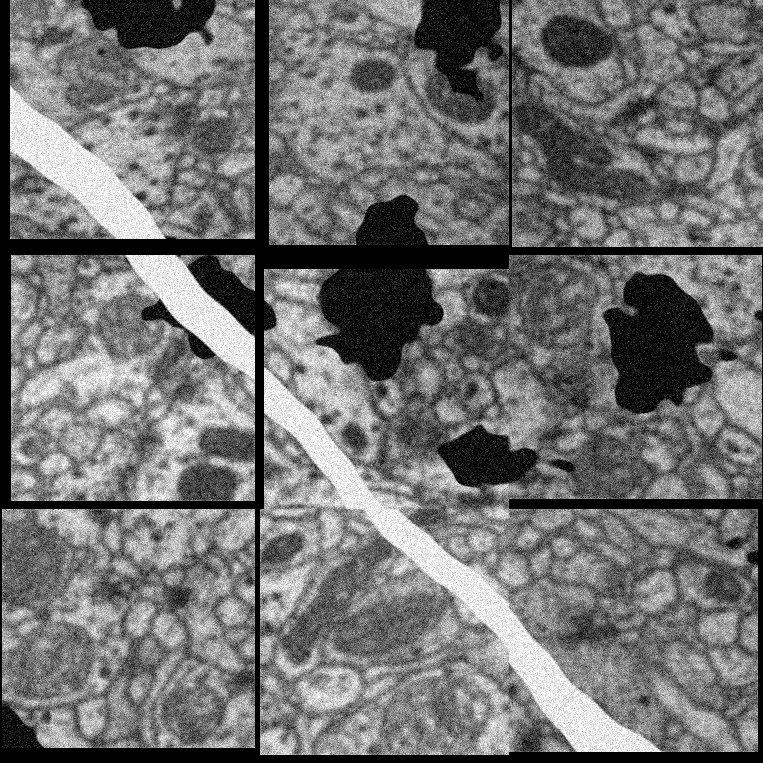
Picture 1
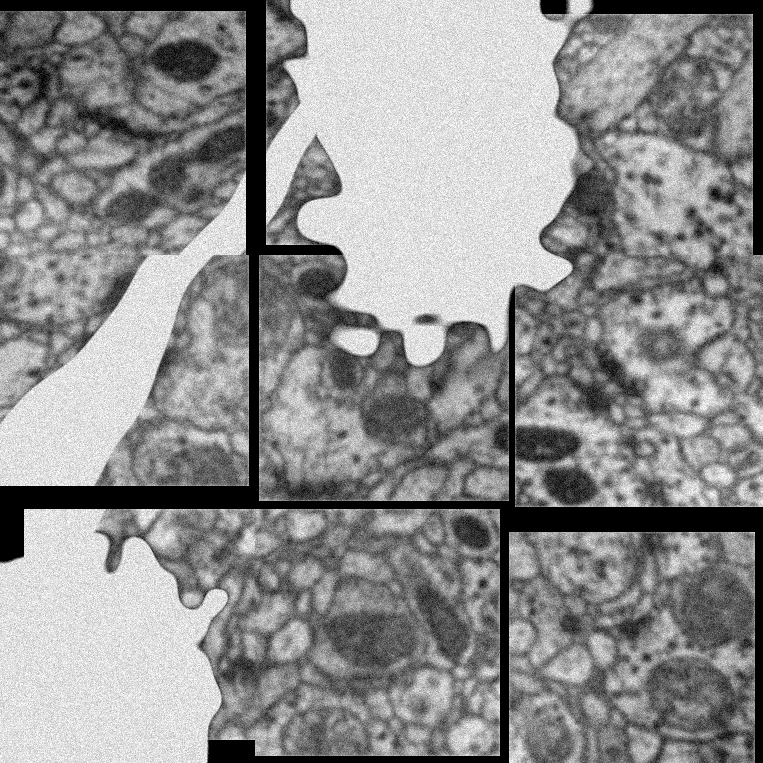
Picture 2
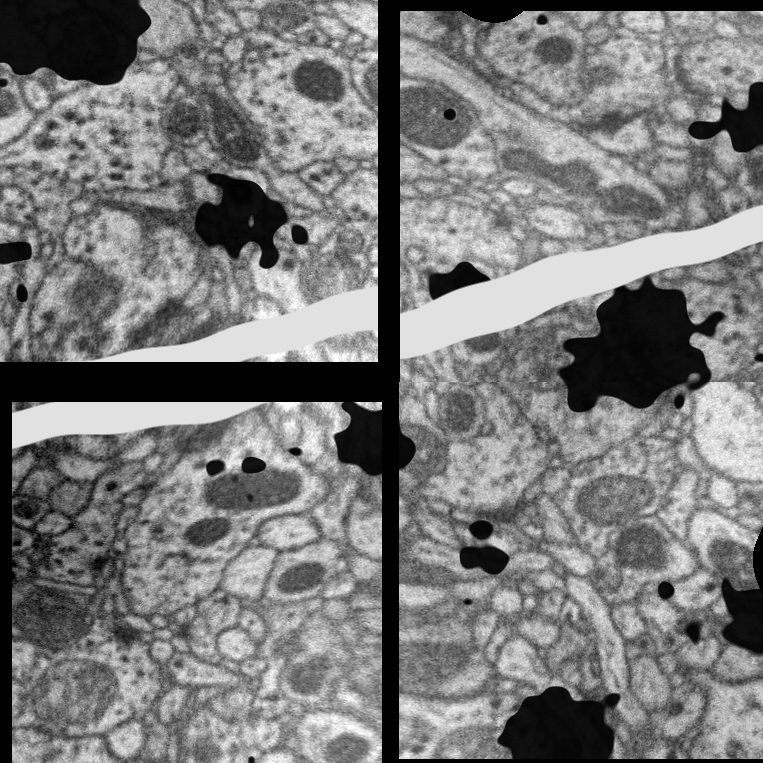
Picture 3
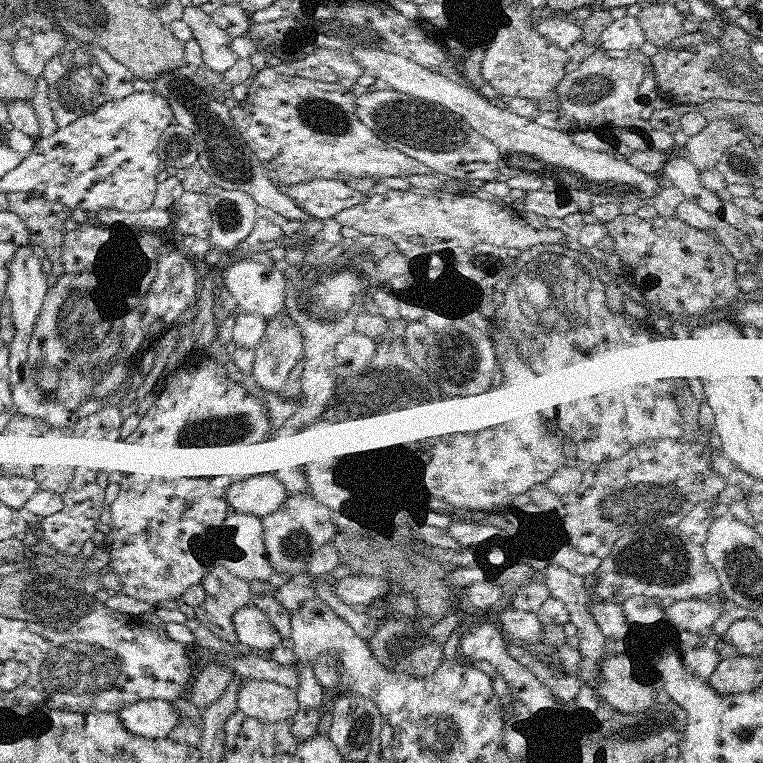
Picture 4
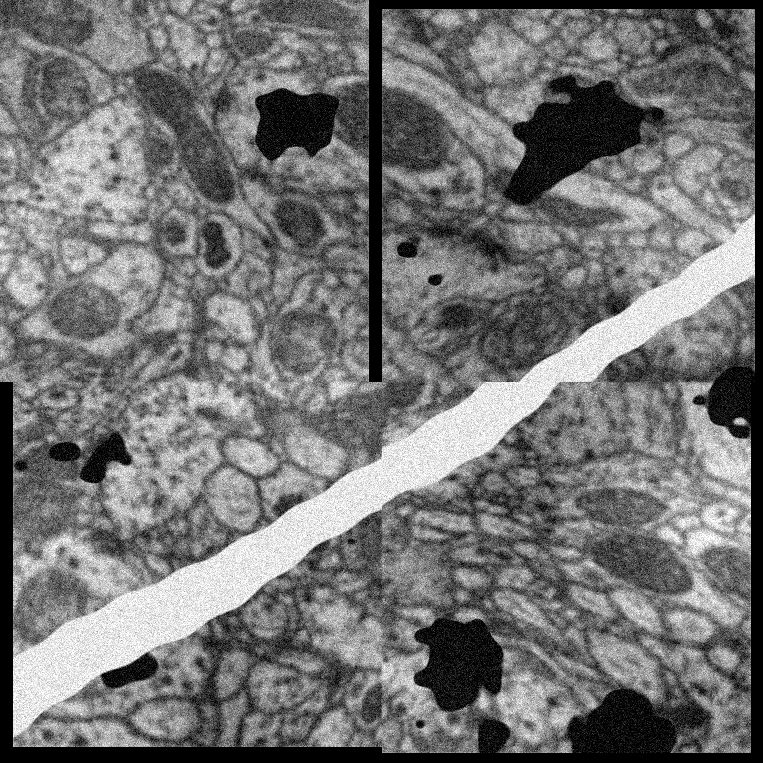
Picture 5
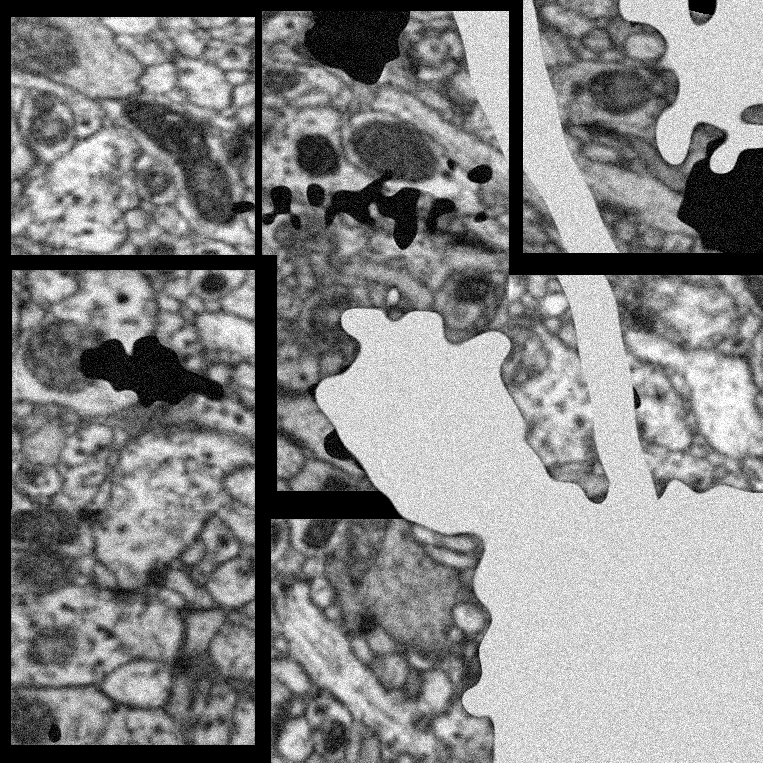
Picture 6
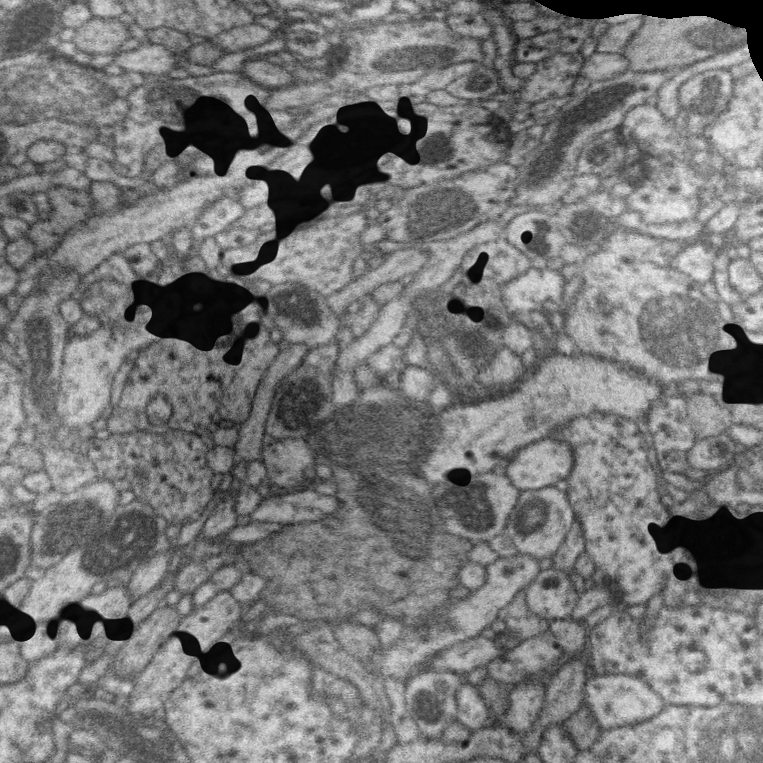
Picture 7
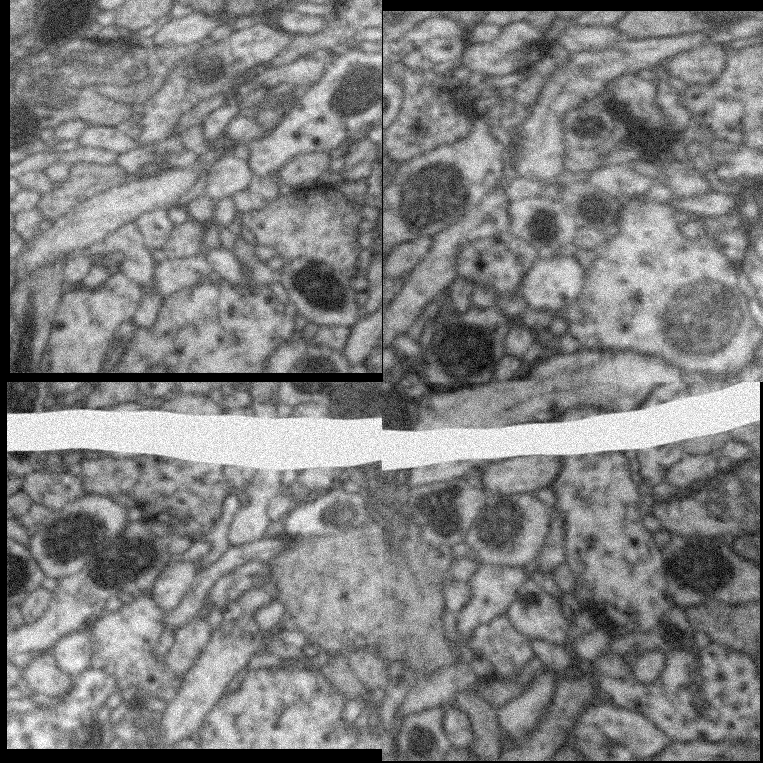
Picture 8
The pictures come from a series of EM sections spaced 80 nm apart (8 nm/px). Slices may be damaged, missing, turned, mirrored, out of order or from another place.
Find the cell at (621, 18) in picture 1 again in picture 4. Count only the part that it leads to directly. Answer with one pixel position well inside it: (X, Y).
(557, 31)

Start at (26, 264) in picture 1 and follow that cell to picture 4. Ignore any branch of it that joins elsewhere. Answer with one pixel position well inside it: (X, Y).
(3, 226)

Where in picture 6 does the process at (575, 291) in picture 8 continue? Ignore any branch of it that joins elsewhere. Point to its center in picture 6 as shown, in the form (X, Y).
(219, 331)

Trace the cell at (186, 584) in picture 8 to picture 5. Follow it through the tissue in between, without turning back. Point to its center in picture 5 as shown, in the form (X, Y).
(634, 607)

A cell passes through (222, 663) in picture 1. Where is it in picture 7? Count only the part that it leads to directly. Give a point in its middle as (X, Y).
(566, 557)

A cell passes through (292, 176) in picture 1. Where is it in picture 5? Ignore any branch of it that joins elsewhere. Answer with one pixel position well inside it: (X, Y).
(218, 240)

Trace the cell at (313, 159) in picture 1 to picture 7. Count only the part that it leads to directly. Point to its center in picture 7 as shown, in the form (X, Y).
(450, 147)

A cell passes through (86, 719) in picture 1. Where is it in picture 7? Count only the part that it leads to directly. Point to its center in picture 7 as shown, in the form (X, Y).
(613, 701)

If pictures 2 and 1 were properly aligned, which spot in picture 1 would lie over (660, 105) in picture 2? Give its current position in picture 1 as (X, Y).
(121, 78)

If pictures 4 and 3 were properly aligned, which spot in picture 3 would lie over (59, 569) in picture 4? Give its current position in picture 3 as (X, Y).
(63, 589)

